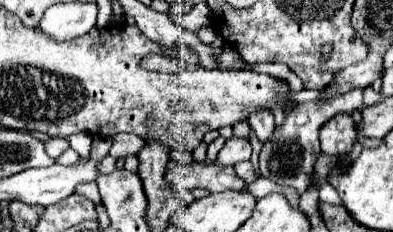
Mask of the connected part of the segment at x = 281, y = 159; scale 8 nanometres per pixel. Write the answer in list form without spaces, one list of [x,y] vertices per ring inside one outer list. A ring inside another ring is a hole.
[[[353,89],[343,95],[335,95],[327,101],[309,101],[309,103],[301,103],[299,109],[293,109],[287,115],[283,127],[277,127],[275,137],[271,137],[271,141],[267,141],[267,145],[263,145],[263,149],[261,149],[261,155],[259,155],[261,175],[269,177],[271,181],[275,181],[279,185],[291,185],[301,195],[311,183],[313,165],[321,153],[319,129],[333,117],[359,109],[361,101],[363,101],[363,91],[365,89]]]

